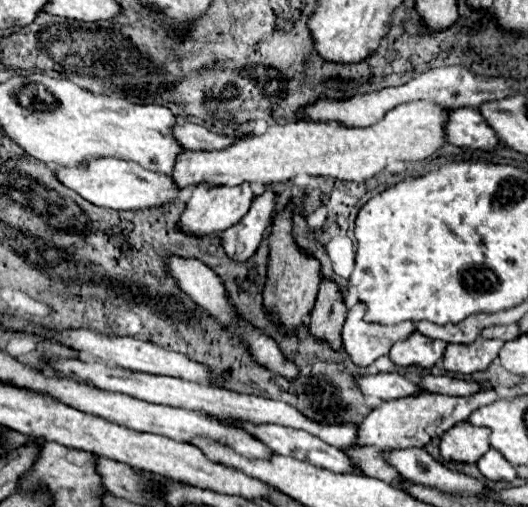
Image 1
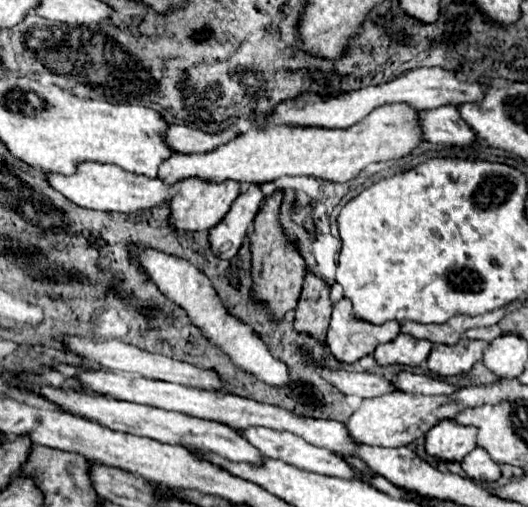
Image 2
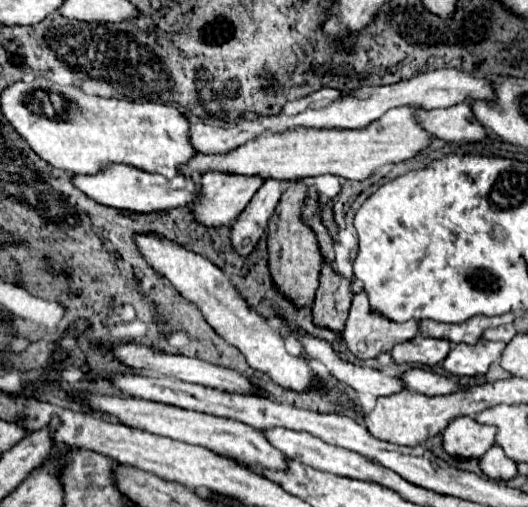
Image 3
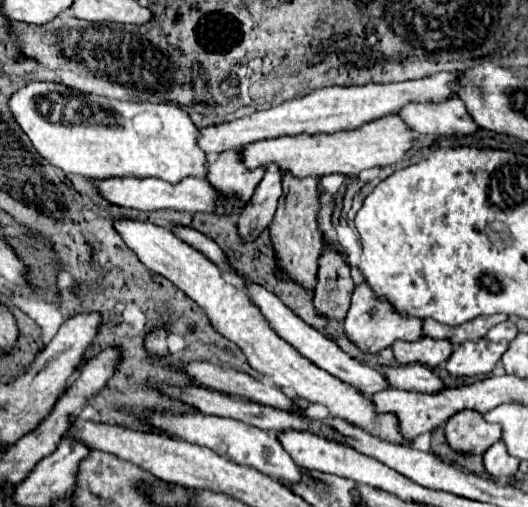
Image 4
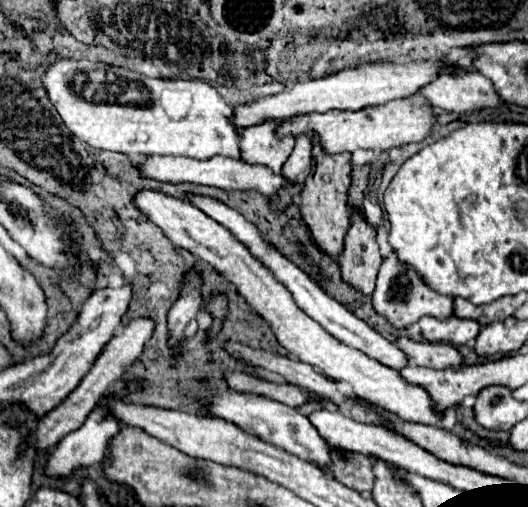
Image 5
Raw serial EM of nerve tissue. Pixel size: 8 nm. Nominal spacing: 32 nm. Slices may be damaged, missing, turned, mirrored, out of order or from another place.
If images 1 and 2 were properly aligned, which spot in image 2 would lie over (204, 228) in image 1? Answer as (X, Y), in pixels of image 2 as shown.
(187, 229)

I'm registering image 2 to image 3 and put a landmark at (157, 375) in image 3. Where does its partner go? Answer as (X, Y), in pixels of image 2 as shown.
(141, 376)

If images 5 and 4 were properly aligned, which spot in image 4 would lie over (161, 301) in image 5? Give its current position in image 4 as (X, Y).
(134, 325)

